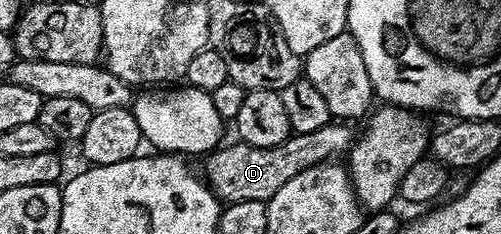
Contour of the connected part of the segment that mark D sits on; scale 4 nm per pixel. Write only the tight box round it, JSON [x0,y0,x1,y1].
[203,122,354,202]

